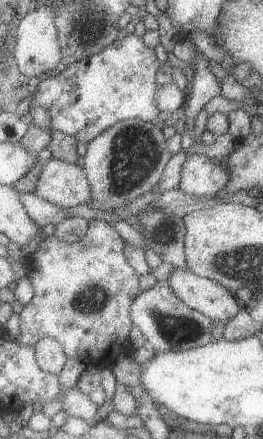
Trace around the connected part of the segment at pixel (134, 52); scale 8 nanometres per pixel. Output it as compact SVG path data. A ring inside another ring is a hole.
M131 34L110 46L106 52L88 56L56 77L46 79L37 90L36 103L52 112L56 130L71 134L89 145L110 126L118 124L118 120L159 121L156 106L158 88L154 82L156 72L160 70L154 50L142 42L141 36Z

